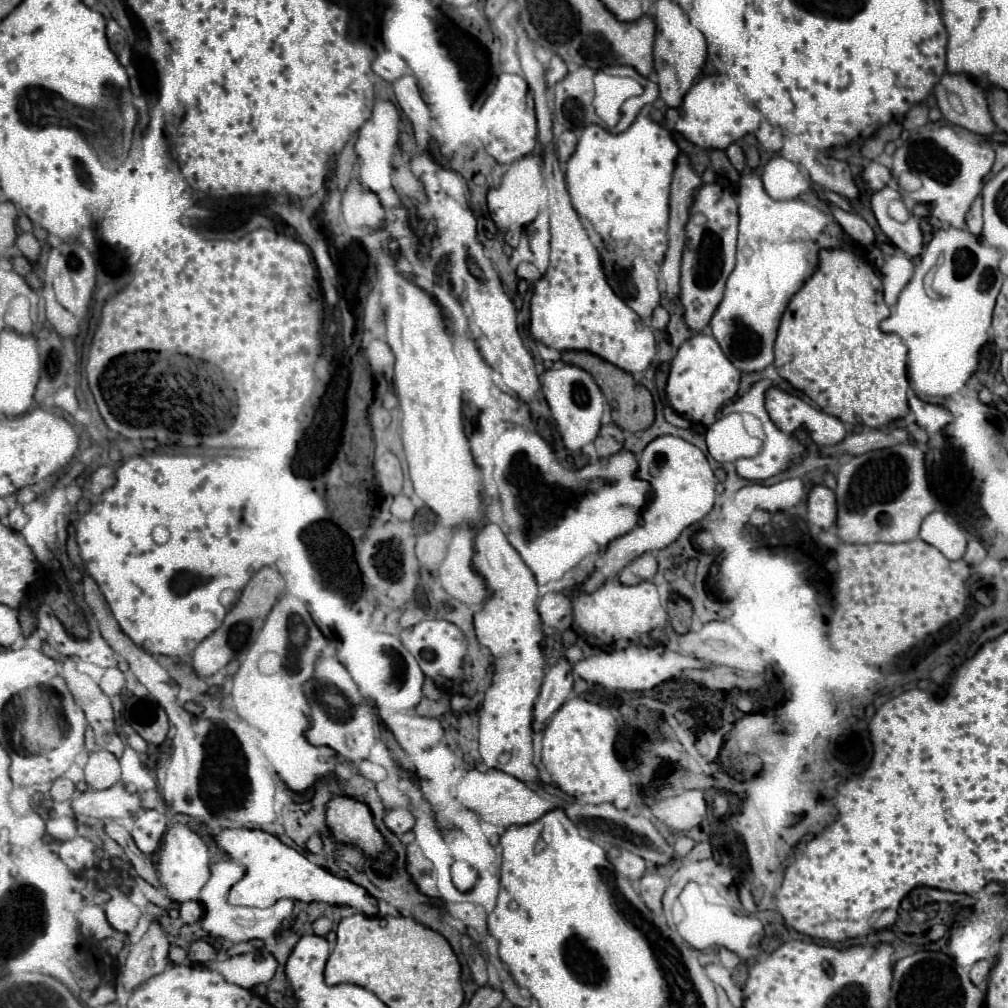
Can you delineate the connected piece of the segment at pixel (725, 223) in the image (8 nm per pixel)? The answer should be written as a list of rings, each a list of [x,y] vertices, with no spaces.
[[[720,183],[704,185],[694,199],[690,219],[686,225],[686,249],[682,257],[680,277],[680,303],[684,307],[684,323],[690,331],[708,327],[716,307],[720,305],[724,285],[734,269],[738,235],[738,205],[734,189],[724,189]]]

